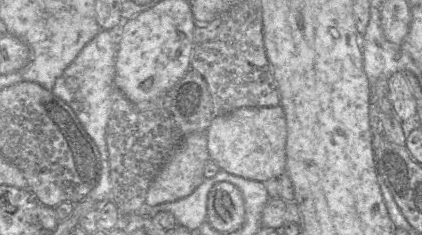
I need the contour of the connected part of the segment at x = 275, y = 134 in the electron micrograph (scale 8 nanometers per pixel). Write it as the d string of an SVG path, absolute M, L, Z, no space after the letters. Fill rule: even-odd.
M281 105L244 107L214 116L206 132L209 157L220 170L261 182L285 173L287 126Z

